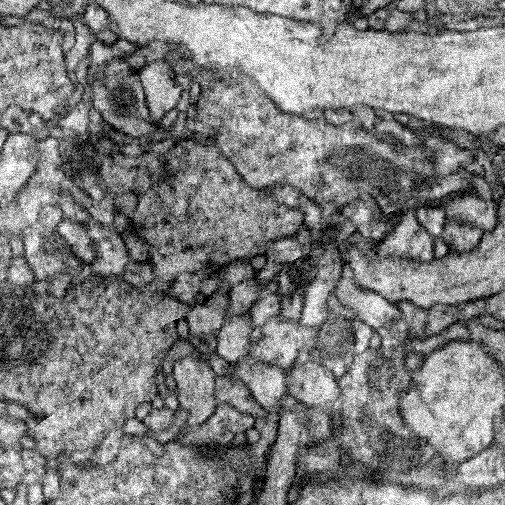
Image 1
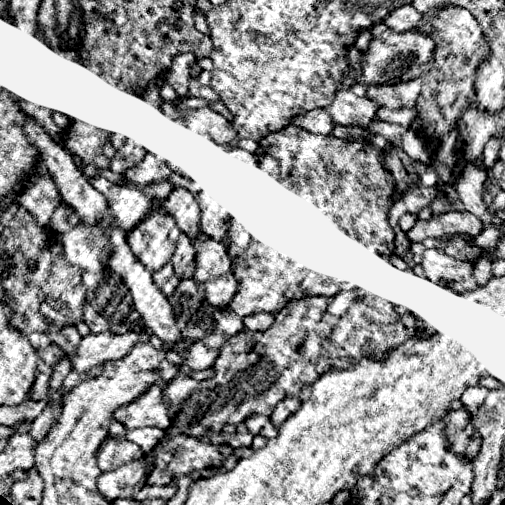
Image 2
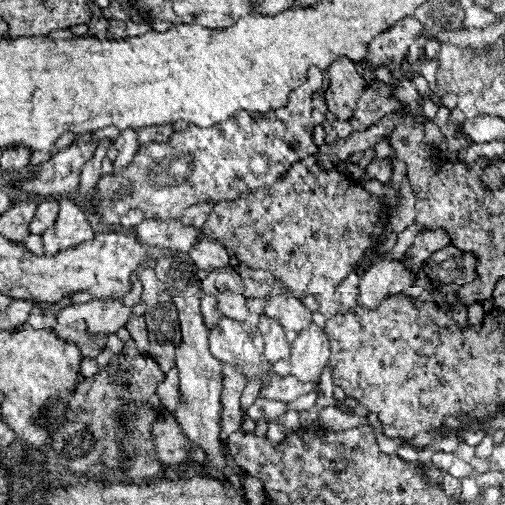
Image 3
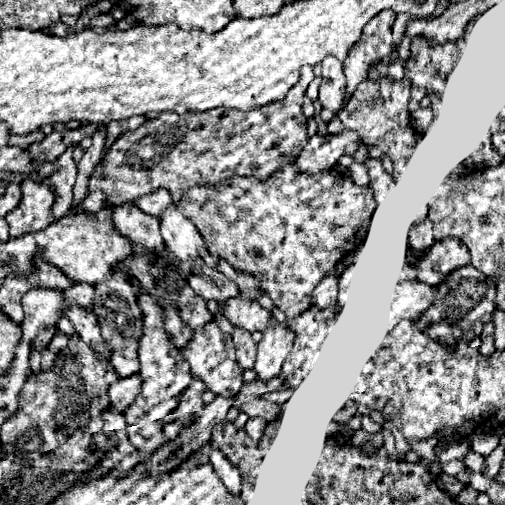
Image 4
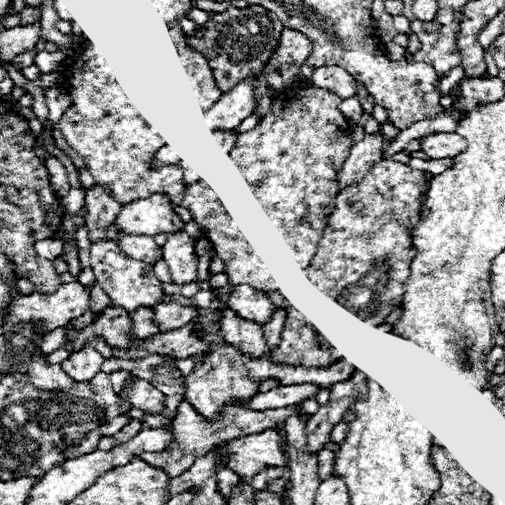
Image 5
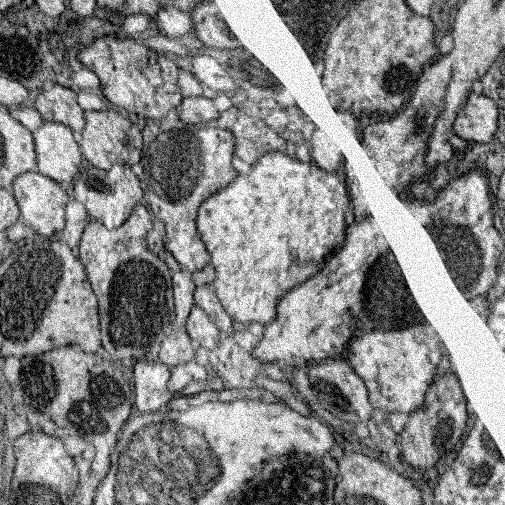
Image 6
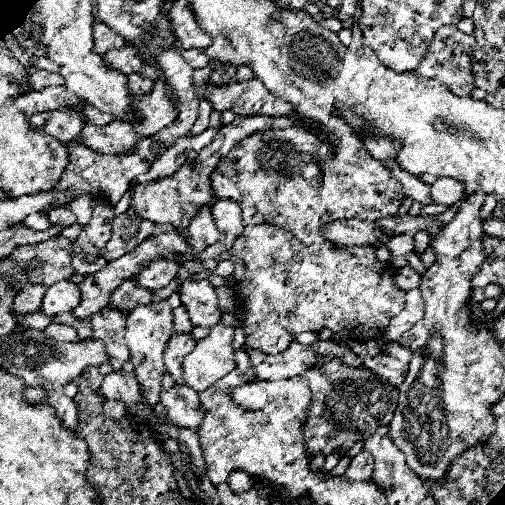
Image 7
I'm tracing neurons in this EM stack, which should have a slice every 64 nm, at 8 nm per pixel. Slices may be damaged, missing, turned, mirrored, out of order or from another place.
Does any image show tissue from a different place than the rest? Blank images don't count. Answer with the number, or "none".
6

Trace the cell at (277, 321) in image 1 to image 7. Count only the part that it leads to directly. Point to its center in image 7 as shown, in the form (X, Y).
(149, 329)

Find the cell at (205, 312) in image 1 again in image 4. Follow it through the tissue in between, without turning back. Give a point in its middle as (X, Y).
(247, 315)

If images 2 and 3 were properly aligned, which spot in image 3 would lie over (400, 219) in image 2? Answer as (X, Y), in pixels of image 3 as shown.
(350, 164)

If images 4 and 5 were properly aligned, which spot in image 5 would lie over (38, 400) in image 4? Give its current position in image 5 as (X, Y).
(69, 442)

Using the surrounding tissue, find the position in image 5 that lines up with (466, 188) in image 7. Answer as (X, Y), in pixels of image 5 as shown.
(457, 136)

